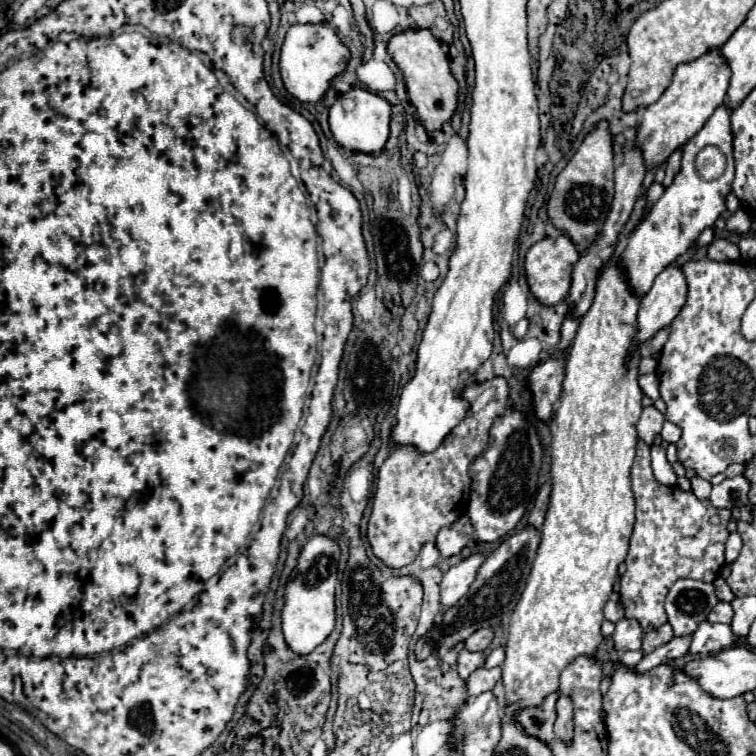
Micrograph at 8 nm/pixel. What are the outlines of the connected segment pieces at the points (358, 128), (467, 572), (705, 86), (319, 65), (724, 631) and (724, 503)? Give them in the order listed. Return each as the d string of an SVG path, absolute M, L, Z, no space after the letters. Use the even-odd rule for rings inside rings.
M353 87L347 93L341 93L329 109L329 127L335 141L351 151L361 153L379 153L389 137L389 117L391 105L377 93L371 93L361 87Z
M471 555L467 559L463 559L461 563L457 563L455 567L451 567L443 579L441 579L441 593L439 593L439 603L443 607L453 607L469 589L469 585L475 579L475 573L479 569L479 565L485 561L483 555Z
M711 49L709 53L705 53L703 57L691 61L691 63L683 63L675 69L673 73L673 81L671 85L665 89L665 93L659 97L657 103L649 105L637 125L637 133L635 133L635 139L633 139L633 147L641 151L641 157L643 157L643 163L647 169L657 169L659 165L663 165L667 161L667 157L675 151L675 149L681 149L701 127L703 123L711 117L711 113L725 103L725 93L727 93L727 85L729 85L729 77L731 77L731 71L725 63L725 59L721 57L721 51L719 49Z
M329 23L319 25L291 25L283 47L281 47L281 59L279 59L279 71L285 89L299 101L315 103L319 101L327 89L331 87L331 81L339 77L349 63L349 49L339 41L337 31Z
M703 621L703 625L699 625L699 629L695 629L695 633L691 635L689 653L693 653L693 655L697 655L697 653L717 653L721 649L731 647L733 643L735 643L735 635L731 633L729 625Z
M737 475L737 477L725 479L723 483L715 485L709 499L715 507L725 507L725 509L751 507L749 487L751 487L751 483L743 475Z

